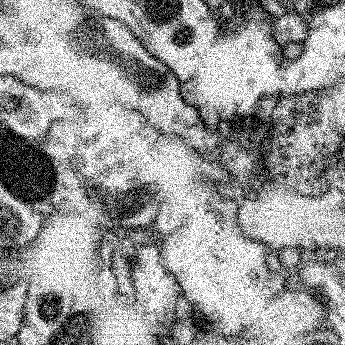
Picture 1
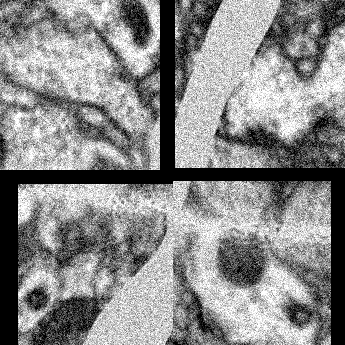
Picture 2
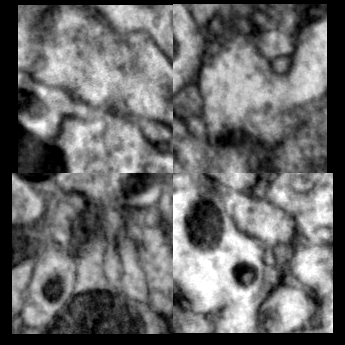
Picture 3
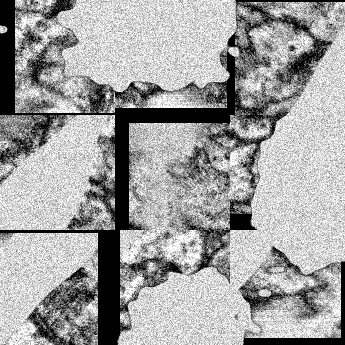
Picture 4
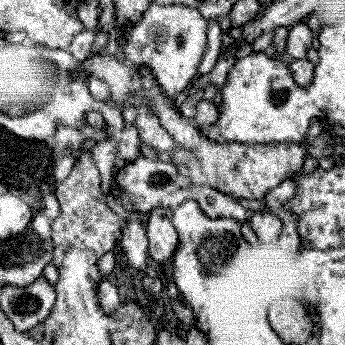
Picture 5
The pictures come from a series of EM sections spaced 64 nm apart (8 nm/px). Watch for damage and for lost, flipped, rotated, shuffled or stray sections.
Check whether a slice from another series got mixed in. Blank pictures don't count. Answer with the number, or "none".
4

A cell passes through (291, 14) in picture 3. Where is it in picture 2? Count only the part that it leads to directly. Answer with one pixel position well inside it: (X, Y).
(315, 29)

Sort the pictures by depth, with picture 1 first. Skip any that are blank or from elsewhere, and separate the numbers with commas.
1, 3, 2, 5

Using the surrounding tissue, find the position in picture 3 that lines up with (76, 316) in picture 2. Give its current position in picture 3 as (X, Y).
(91, 310)

